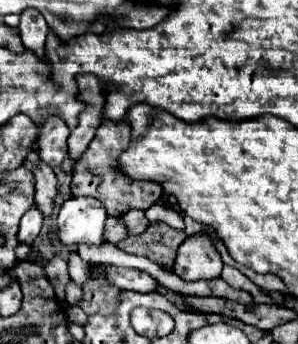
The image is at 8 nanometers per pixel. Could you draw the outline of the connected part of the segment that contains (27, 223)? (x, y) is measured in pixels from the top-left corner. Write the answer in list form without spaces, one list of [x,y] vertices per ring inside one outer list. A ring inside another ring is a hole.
[[[37,207],[29,209],[23,219],[21,219],[21,227],[19,227],[19,233],[17,233],[17,239],[19,243],[23,245],[33,245],[35,237],[39,235],[41,231],[41,225],[43,225],[43,215],[37,211]]]

